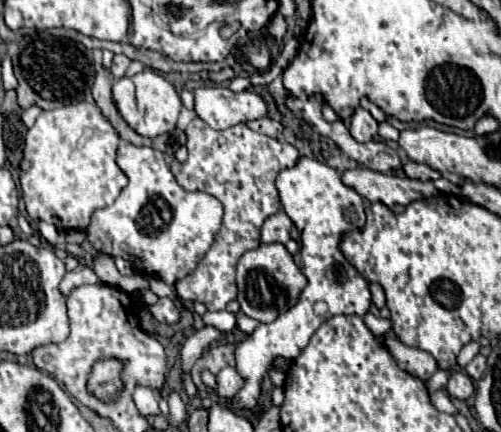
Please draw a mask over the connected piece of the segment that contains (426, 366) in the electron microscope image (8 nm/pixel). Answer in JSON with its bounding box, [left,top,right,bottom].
[384,339,438,383]

